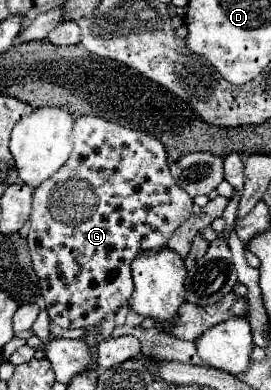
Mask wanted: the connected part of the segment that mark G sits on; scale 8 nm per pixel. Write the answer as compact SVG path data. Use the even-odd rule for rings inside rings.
M94 115L78 117L78 121L74 125L74 149L72 149L68 161L58 169L58 173L54 173L50 179L46 179L42 185L36 187L34 201L32 201L32 213L30 213L30 221L32 223L30 223L30 233L28 233L28 245L30 245L32 263L34 263L36 275L40 279L40 289L42 289L42 297L46 301L46 311L48 311L50 319L56 321L64 329L70 329L70 327L72 329L76 329L76 327L92 327L92 325L100 325L108 313L114 313L122 305L126 305L130 295L132 295L130 263L138 257L140 251L150 251L150 249L166 247L166 243L172 237L172 233L180 227L180 223L184 223L190 217L190 209L192 209L192 199L188 197L188 193L184 189L174 185L172 175L168 171L168 161L166 161L164 145L158 139L148 137L148 135L144 135L140 131L126 129L126 127L116 125L112 121L94 117Z

